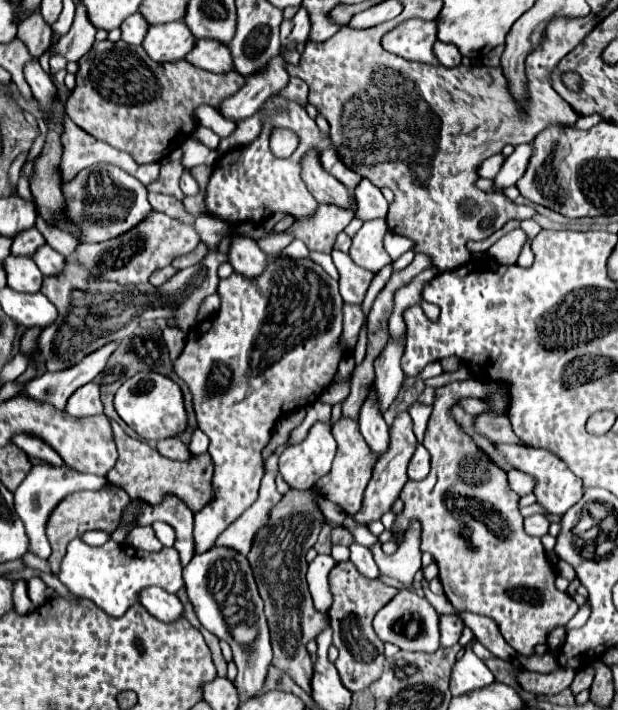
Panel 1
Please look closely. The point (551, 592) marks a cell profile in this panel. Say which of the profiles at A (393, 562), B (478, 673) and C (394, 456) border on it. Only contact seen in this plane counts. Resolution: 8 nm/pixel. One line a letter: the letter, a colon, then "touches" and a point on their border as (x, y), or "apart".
A: touches (419, 534)
B: apart
C: touches (402, 488)

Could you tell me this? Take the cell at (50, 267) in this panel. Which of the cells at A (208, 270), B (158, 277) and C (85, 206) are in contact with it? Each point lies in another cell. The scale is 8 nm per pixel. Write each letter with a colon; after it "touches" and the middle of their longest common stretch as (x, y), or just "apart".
A: touches (60, 272)
B: apart
C: apart

